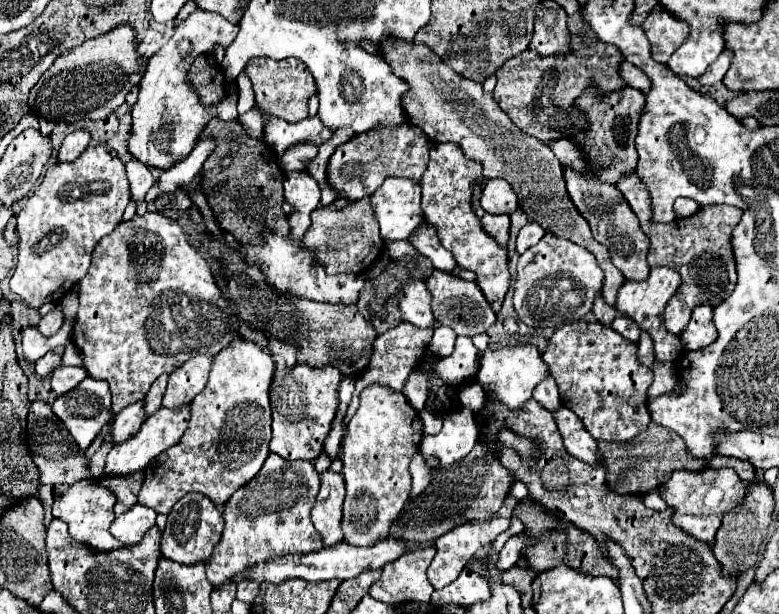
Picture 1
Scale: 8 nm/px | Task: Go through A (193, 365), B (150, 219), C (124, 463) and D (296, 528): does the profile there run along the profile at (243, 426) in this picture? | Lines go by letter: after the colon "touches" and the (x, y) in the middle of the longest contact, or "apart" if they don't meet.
A: touches (205, 383)
B: touches (225, 346)
C: touches (176, 442)
D: touches (249, 481)

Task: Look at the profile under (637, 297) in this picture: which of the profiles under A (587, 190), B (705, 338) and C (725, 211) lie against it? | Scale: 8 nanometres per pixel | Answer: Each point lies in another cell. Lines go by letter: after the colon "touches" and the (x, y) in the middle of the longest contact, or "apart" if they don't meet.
A: touches (639, 280)
B: touches (680, 343)
C: touches (670, 298)

